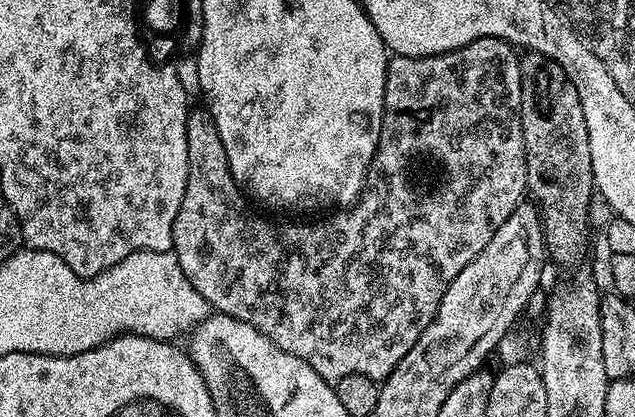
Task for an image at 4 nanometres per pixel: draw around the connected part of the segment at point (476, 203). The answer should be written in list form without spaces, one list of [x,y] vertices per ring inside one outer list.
[[[479,38],[457,50],[445,54],[431,54],[425,58],[393,57],[388,64],[386,76],[386,92],[384,93],[384,115],[378,148],[372,157],[368,175],[364,181],[362,192],[356,201],[347,208],[337,209],[329,218],[321,222],[292,222],[283,226],[280,222],[267,222],[259,218],[250,205],[249,199],[241,190],[230,172],[230,164],[226,160],[226,148],[222,148],[222,136],[218,136],[218,128],[212,123],[207,109],[189,109],[186,120],[186,156],[188,157],[188,179],[186,180],[186,196],[182,196],[182,208],[178,208],[178,216],[174,220],[174,236],[171,253],[175,254],[186,280],[198,288],[198,292],[213,311],[228,314],[231,318],[250,324],[258,332],[262,332],[282,352],[290,352],[290,356],[298,356],[318,376],[335,384],[344,376],[357,373],[366,376],[374,383],[381,383],[394,372],[398,360],[418,344],[418,336],[426,332],[426,324],[434,320],[434,312],[438,312],[438,304],[442,304],[442,296],[446,296],[446,288],[490,244],[490,236],[502,228],[502,224],[514,212],[518,203],[525,201],[528,181],[526,180],[526,148],[520,123],[520,60],[521,55],[512,43],[500,38]]]

